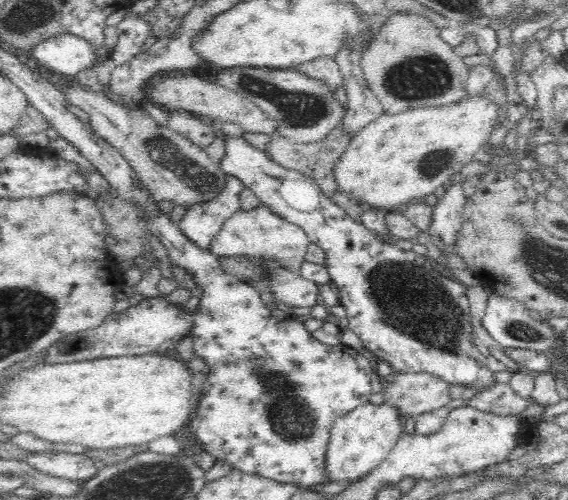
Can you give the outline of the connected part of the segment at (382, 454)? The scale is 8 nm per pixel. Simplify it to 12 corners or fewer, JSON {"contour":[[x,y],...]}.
{"contour":[[390,404],[361,405],[336,420],[328,480],[360,479],[404,434]]}

